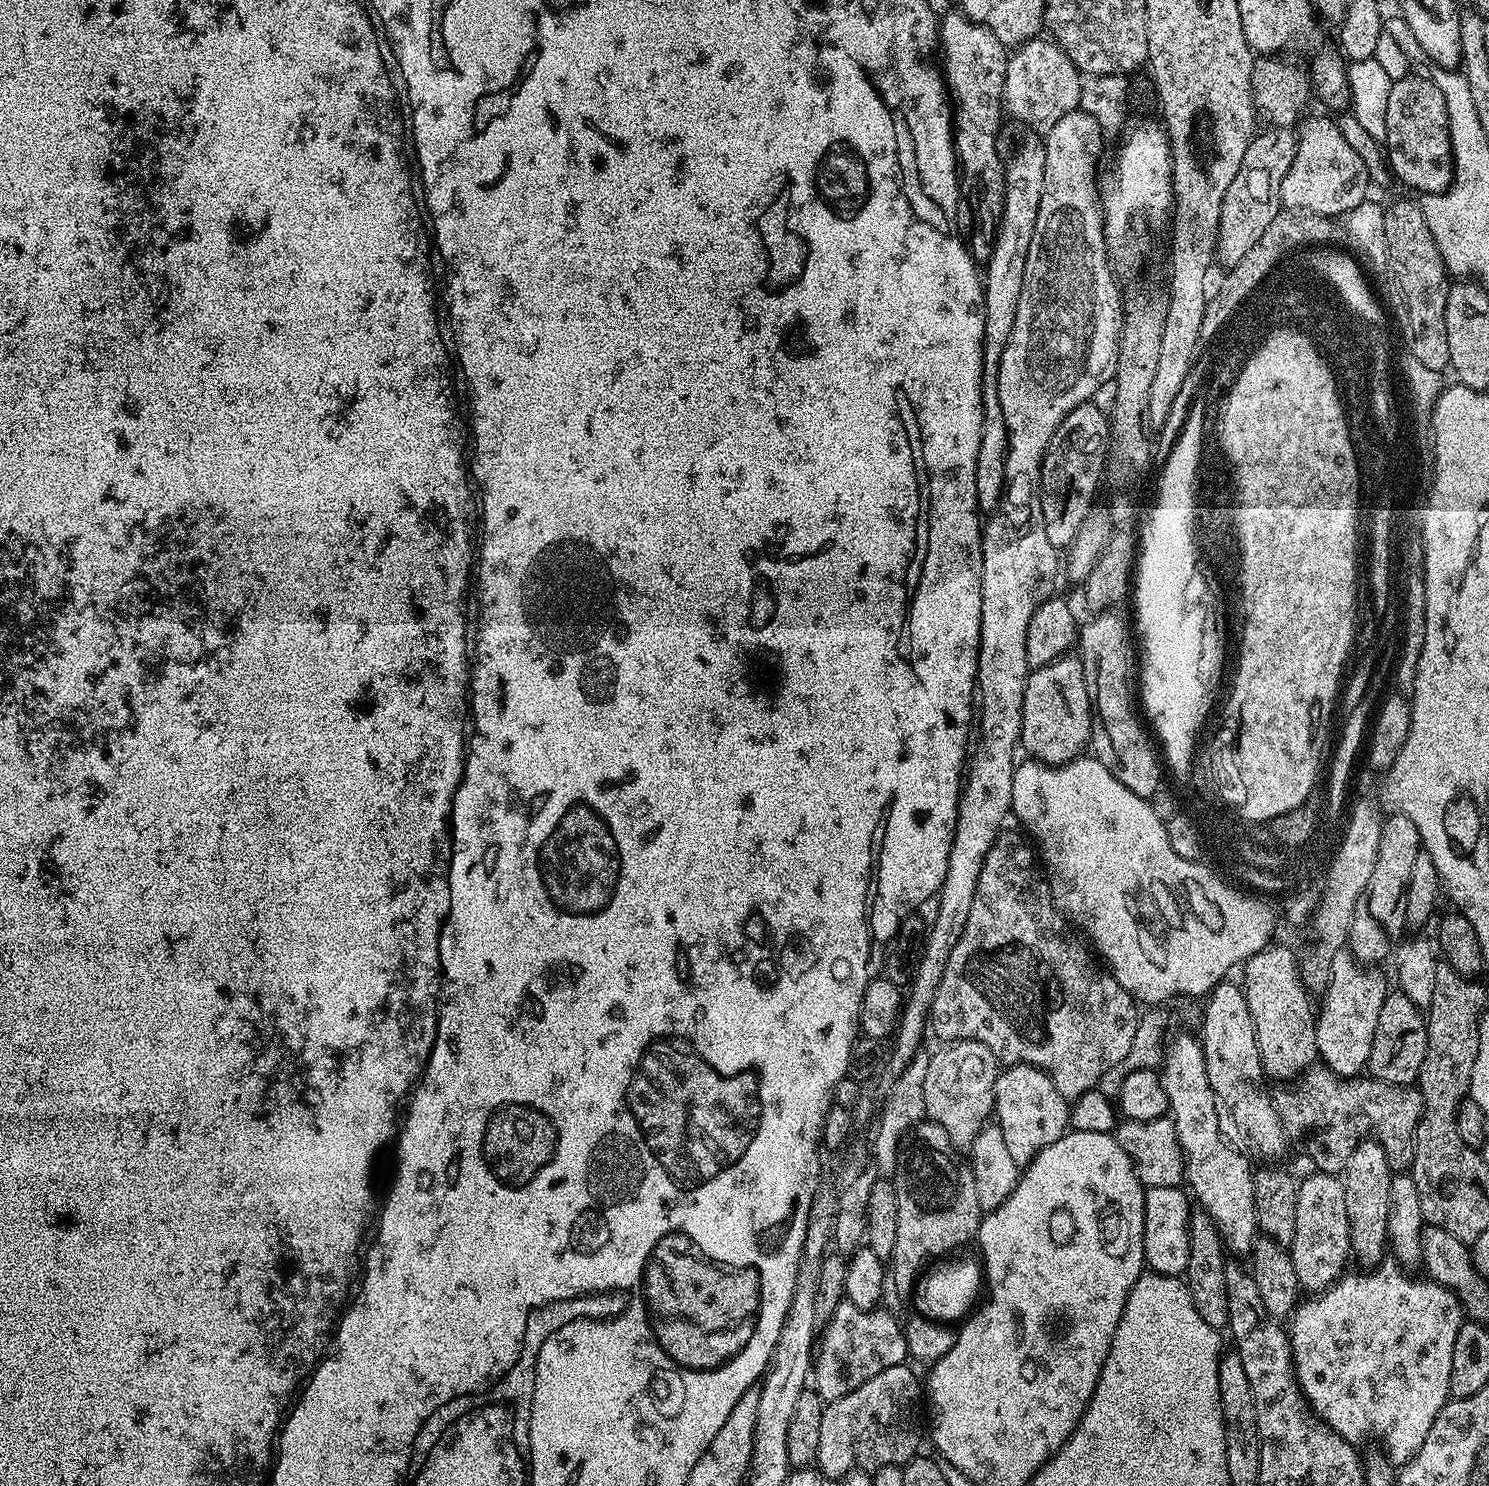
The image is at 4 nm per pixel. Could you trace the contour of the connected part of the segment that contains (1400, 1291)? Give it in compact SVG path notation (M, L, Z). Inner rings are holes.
M1384 1258L1377 1265L1358 1271L1362 1272L1349 1271L1335 1284L1330 1285L1325 1292L1309 1295L1307 1299L1297 1304L1295 1312L1290 1317L1292 1366L1296 1380L1304 1391L1304 1397L1308 1399L1308 1407L1312 1415L1331 1426L1343 1440L1348 1440L1351 1444L1363 1445L1363 1440L1368 1440L1371 1436L1381 1440L1384 1443L1382 1452L1388 1463L1393 1466L1403 1466L1410 1458L1414 1458L1422 1442L1426 1442L1426 1434L1430 1434L1430 1426L1434 1426L1434 1418L1438 1418L1438 1414L1450 1399L1450 1361L1454 1359L1454 1341L1458 1338L1458 1330L1466 1323L1466 1313L1460 1300L1449 1288L1443 1288L1441 1284L1435 1284L1433 1280L1427 1278L1415 1280L1412 1274L1396 1263L1395 1259Z

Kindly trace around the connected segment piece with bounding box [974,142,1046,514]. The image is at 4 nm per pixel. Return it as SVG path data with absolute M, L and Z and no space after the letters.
M1043 143L1020 144L1012 157L1007 157L1004 166L1004 209L1000 226L996 229L996 243L982 272L984 285L984 305L986 306L986 330L984 331L984 373L982 374L982 398L984 417L982 418L982 438L978 446L978 466L974 474L976 502L984 514L996 511L1004 498L1004 463L1008 453L1008 431L1006 418L1002 418L1002 402L998 402L998 370L1002 362L1002 350L1010 342L1010 332L1014 330L1014 318L1018 314L1018 298L1022 294L1022 274L1026 270L1026 254L1030 250L1030 238L1034 238L1034 222L1038 222L1038 210L1042 202L1042 182L1046 174L1046 150Z

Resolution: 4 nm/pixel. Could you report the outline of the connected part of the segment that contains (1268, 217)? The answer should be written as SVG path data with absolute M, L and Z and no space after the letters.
M1265 127L1253 135L1242 158L1242 166L1238 166L1238 174L1234 174L1234 182L1230 182L1226 198L1222 198L1220 229L1216 235L1214 252L1219 259L1221 256L1225 260L1225 265L1236 264L1258 242L1266 226L1282 212L1280 187L1295 153L1296 132L1292 128Z

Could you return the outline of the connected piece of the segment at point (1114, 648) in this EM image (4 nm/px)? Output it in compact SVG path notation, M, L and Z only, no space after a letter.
M1109 610L1093 615L1093 620L1078 632L1078 655L1084 667L1084 679L1088 682L1088 693L1092 696L1090 748L1095 759L1100 760L1122 786L1150 798L1162 786L1162 760L1138 711L1138 648L1136 644L1132 645L1132 636L1123 618L1116 614Z

